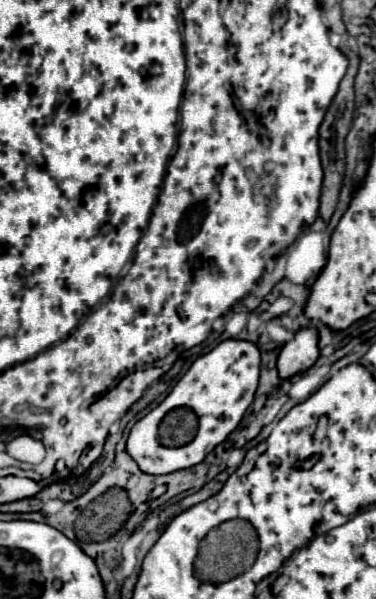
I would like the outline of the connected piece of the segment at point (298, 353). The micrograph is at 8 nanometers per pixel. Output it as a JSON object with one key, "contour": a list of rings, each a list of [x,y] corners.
{"contour":[[[300,329],[278,355],[278,375],[280,379],[290,379],[294,375],[310,369],[318,359],[318,333],[314,329]]]}

